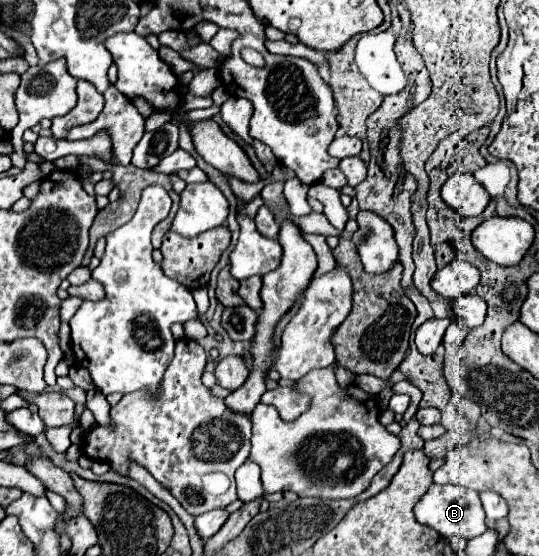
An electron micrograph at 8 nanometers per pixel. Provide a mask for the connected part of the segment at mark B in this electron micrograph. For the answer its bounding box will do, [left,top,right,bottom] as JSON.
[414,486,486,540]

